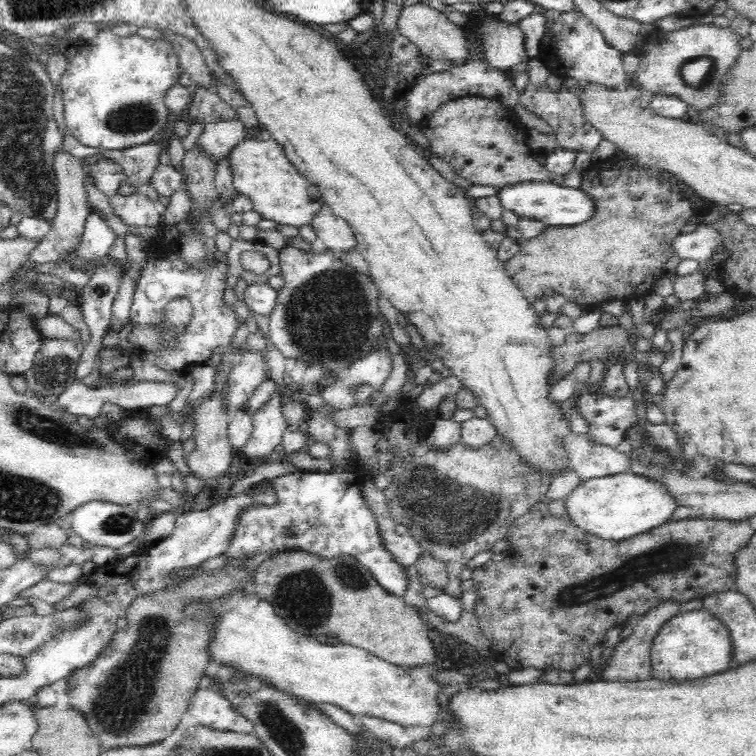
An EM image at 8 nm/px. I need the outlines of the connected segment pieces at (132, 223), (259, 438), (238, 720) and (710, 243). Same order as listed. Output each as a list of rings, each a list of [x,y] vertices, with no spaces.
[[[144,190],[130,196],[116,193],[108,202],[112,214],[121,218],[122,222],[131,229],[144,226],[156,229],[161,227],[159,207],[150,200]]]
[[[277,391],[258,412],[253,414],[254,430],[250,440],[242,448],[247,463],[258,466],[266,464],[268,458],[275,454],[274,448],[280,445],[282,436],[287,431],[287,422],[281,413],[283,402],[283,395]]]
[[[204,676],[198,689],[188,701],[188,713],[200,725],[206,725],[219,731],[232,731],[244,734],[253,732],[253,725],[240,713],[230,707],[230,702],[211,688],[211,678]]]
[[[699,225],[694,232],[680,234],[672,245],[674,252],[681,260],[689,258],[698,261],[705,267],[711,256],[716,256],[718,246],[722,245],[723,237],[717,228],[708,225]]]

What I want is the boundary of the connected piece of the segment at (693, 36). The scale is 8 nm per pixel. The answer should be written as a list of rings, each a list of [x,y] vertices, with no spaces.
[[[692,24],[666,32],[656,27],[642,45],[632,51],[639,58],[636,74],[639,87],[652,94],[678,96],[693,110],[707,109],[715,103],[718,84],[721,84],[727,68],[738,58],[741,51],[738,40],[739,36],[729,27],[720,28],[714,24]]]

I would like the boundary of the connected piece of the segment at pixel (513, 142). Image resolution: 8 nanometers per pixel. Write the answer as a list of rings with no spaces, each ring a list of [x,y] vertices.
[[[464,95],[442,103],[420,123],[421,129],[428,138],[428,144],[430,144],[428,150],[434,152],[444,163],[448,162],[456,174],[463,176],[472,184],[493,186],[499,189],[526,182],[552,182],[554,180],[552,171],[534,159],[535,152],[526,142],[527,128],[520,122],[515,111],[506,107],[497,98]]]

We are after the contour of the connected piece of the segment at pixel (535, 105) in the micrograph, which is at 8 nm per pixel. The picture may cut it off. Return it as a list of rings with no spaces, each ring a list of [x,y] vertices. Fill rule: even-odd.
[[[529,82],[521,91],[519,91],[519,104],[526,110],[535,113],[536,116],[546,120],[557,138],[557,144],[560,147],[574,152],[594,152],[598,144],[604,140],[602,132],[598,131],[584,115],[584,103],[582,97],[577,92],[572,91],[566,85],[560,86],[556,92],[548,86],[536,86]]]

